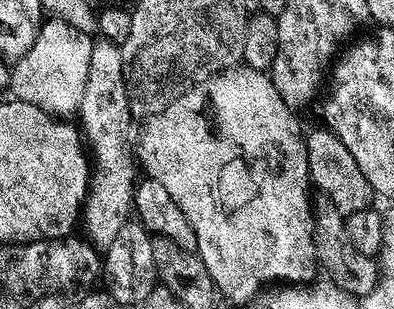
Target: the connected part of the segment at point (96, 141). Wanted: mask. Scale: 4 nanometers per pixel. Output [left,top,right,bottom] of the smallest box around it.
[79,40,139,252]

